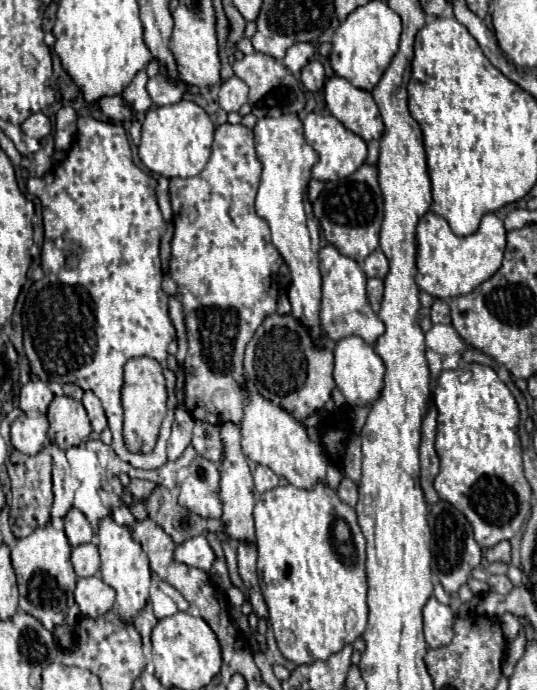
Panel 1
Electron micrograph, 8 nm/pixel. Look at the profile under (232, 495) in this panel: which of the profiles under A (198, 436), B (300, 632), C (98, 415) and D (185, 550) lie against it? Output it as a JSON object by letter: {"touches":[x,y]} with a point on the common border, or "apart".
{"A":{"touches":[222,445]},"B":{"touches":[253,518]},"C":"apart","D":"apart"}

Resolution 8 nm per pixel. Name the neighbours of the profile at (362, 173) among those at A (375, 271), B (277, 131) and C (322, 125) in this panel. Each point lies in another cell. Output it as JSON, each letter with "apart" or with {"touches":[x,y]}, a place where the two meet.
{"A":{"touches":[369,254]},"B":{"touches":[318,221]},"C":{"touches":[348,175]}}

